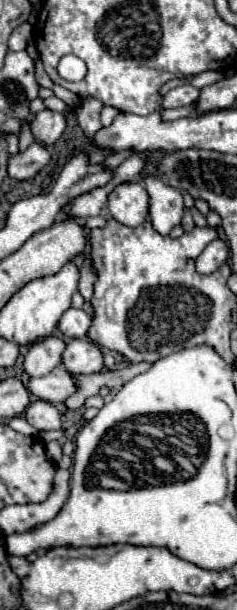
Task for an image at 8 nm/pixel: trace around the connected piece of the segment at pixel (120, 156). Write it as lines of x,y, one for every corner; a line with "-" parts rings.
122,151
122,153
112,153
110,157
106,157
100,165
102,165
102,169
108,169
108,171
112,171
112,169
116,169
124,159
128,159
130,157
130,153
132,151

